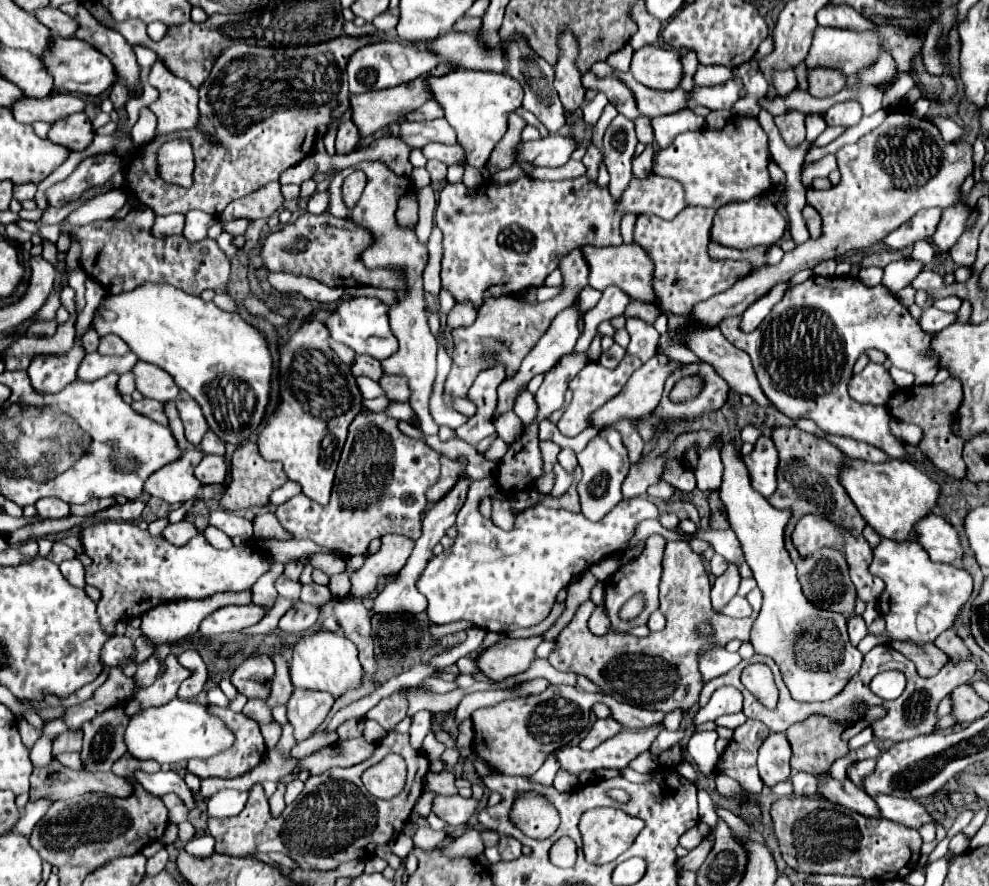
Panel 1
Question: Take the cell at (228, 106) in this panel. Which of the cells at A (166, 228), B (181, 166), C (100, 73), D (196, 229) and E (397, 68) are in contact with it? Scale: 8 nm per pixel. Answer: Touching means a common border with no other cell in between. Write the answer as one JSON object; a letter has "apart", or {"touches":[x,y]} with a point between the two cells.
{"A":{"touches":[171,213]},"B":{"touches":[193,162]},"C":"apart","D":{"touches":[202,211]},"E":{"touches":[346,64]}}

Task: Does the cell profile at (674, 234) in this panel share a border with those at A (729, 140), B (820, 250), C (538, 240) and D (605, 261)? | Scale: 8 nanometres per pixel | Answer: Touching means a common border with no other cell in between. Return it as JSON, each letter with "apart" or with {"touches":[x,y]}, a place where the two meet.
{"A":{"touches":[701,206]},"B":{"touches":[719,293]},"C":{"touches":[660,216]},"D":{"touches":[653,274]}}

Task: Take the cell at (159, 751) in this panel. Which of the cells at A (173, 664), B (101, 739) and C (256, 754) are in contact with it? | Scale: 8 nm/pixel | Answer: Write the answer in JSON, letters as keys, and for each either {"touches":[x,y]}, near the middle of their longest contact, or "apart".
{"A":{"touches":[152,706]},"B":{"touches":[123,735]},"C":{"touches":[225,726]}}

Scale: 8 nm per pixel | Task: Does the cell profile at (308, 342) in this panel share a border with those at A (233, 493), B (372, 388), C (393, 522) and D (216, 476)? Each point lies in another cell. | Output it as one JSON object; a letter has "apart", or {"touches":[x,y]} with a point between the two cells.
{"A":{"touches":[272,460]},"B":{"touches":[359,388]},"C":{"touches":[336,467]},"D":"apart"}

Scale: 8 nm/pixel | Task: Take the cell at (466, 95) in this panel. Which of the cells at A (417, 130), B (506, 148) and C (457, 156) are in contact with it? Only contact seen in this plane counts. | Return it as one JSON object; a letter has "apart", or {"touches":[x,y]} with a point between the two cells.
{"A":{"touches":[453,128]},"B":{"touches":[500,138]},"C":{"touches":[464,152]}}

